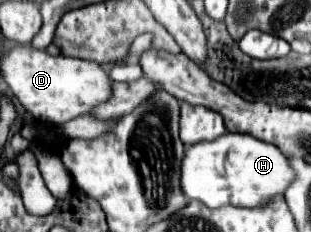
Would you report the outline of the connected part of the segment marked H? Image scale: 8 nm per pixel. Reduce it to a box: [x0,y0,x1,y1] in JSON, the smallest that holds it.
[181,133,293,209]

